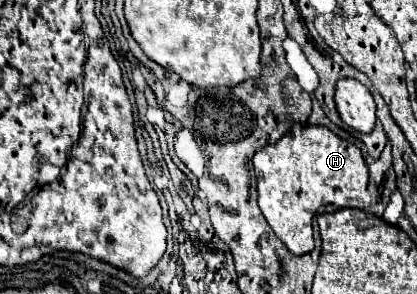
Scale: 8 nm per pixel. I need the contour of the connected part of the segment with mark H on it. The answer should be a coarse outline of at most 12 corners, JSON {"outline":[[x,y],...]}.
{"outline":[[292,126],[252,158],[258,206],[296,254],[312,216],[368,186],[358,146]]}

